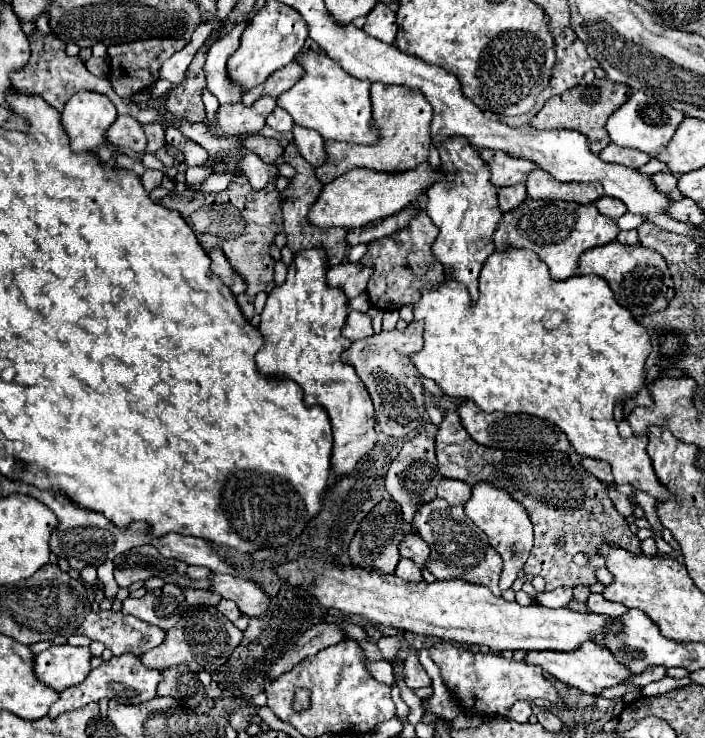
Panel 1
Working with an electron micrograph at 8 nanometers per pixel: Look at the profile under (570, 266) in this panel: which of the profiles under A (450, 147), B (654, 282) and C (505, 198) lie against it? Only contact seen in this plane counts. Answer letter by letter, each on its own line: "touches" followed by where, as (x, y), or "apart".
A: touches (494, 231)
B: touches (591, 249)
C: touches (515, 207)

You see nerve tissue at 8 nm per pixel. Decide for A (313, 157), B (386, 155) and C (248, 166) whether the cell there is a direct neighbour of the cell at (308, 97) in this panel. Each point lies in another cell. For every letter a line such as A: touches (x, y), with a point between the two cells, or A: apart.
A: touches (310, 129)
B: touches (371, 124)
C: apart

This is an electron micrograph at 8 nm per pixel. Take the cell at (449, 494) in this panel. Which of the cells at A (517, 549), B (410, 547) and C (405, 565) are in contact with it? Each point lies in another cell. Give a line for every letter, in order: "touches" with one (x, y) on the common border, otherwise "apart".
A: touches (469, 496)
B: apart
C: apart

